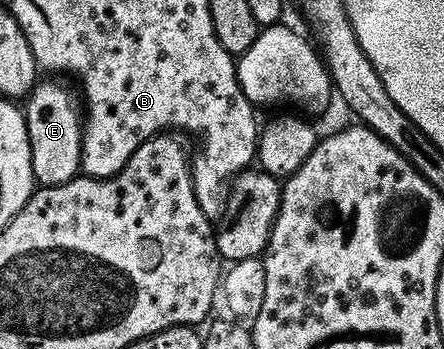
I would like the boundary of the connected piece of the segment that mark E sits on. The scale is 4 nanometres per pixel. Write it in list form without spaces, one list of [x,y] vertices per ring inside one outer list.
[[[41,79],[23,101],[23,112],[33,152],[33,176],[38,186],[62,185],[78,176],[81,167],[83,125],[75,125],[69,103],[63,95],[66,86],[55,87],[55,79]]]

